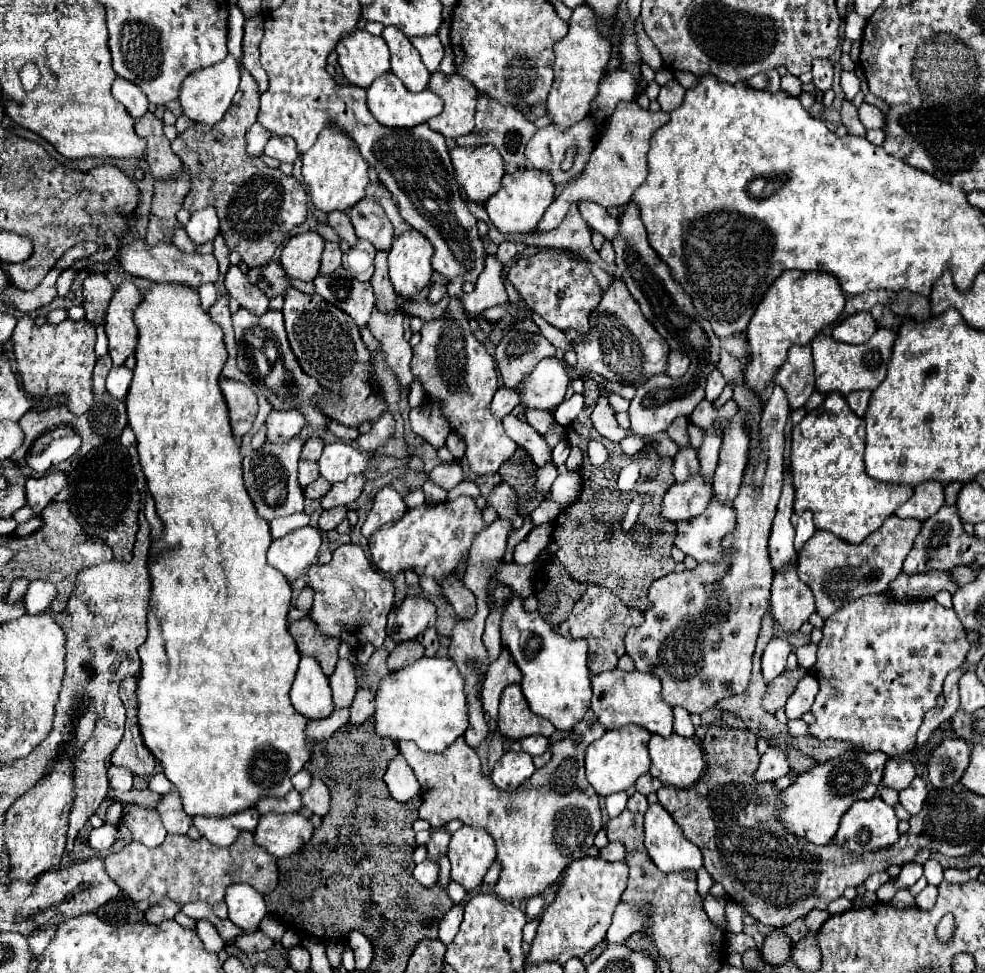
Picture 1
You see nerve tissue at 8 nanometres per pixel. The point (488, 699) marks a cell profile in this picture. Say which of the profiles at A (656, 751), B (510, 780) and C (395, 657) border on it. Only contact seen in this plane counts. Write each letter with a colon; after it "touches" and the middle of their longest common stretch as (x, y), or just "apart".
A: apart
B: apart
C: apart

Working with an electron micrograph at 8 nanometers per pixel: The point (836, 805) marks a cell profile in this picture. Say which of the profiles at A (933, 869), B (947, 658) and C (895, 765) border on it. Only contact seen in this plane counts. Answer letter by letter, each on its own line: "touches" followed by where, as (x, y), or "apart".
A: apart
B: touches (873, 751)
C: touches (884, 769)

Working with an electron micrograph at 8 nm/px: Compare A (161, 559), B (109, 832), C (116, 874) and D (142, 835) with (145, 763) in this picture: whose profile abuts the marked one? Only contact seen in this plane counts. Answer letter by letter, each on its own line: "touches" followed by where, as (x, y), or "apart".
A: touches (138, 724)
B: apart
C: apart
D: apart

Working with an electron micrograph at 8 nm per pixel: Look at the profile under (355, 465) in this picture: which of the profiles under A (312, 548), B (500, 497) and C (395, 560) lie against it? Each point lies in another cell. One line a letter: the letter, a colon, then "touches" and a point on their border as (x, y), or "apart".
A: apart
B: apart
C: apart

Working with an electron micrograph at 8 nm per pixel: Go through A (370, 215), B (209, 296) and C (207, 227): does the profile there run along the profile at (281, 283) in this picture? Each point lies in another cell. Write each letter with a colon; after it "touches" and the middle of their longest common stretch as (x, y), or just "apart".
A: apart
B: apart
C: apart

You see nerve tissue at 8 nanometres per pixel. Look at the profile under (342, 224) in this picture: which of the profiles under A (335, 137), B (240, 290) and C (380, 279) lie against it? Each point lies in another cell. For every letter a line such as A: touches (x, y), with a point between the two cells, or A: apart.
A: touches (337, 210)
B: apart
C: apart

